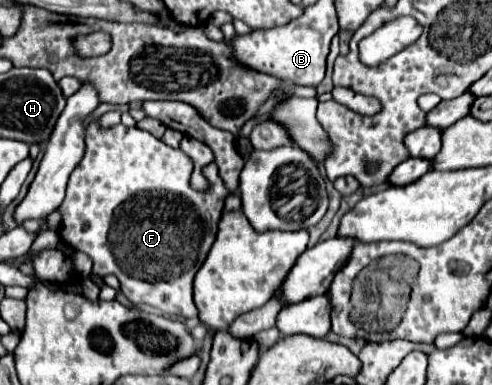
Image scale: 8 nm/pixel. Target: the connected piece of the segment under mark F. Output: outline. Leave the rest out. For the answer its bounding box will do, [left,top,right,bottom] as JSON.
[57,120,229,318]

